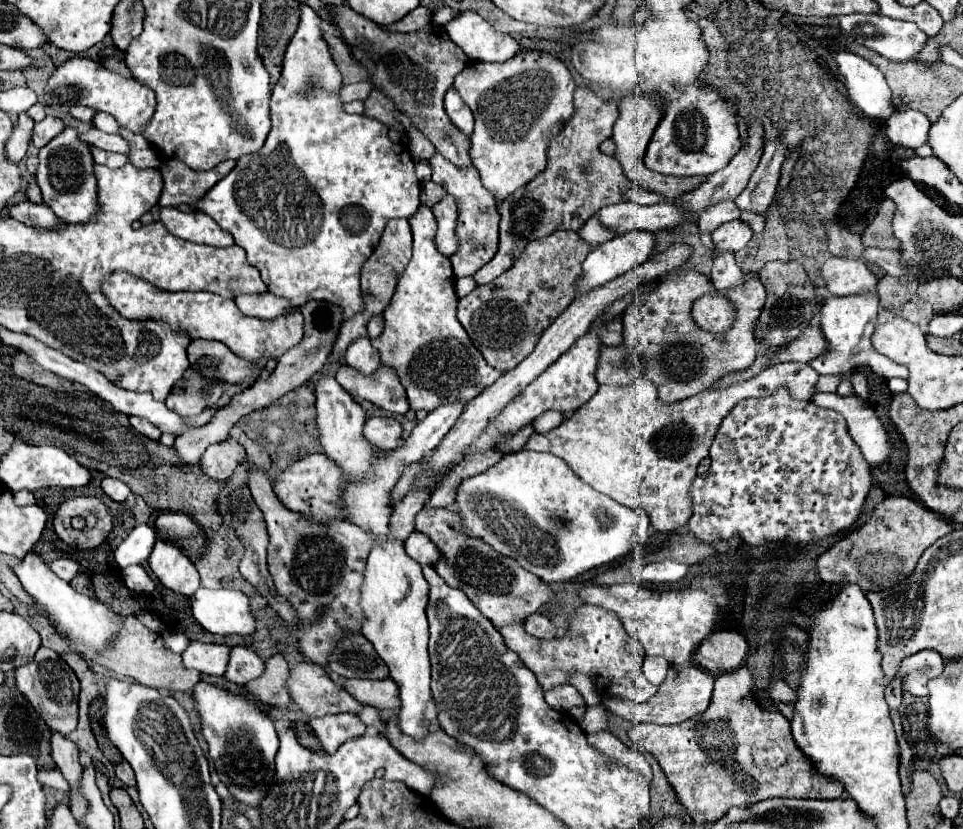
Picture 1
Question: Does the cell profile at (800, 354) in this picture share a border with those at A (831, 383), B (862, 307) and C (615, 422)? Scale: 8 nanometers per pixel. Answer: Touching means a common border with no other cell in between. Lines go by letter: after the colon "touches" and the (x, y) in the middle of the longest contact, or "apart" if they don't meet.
A: apart
B: touches (824, 341)
C: touches (791, 361)

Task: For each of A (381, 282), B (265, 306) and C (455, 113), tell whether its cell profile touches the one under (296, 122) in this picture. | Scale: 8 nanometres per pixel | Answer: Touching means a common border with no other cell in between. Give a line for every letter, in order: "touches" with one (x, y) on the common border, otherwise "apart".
A: touches (366, 260)
B: touches (283, 296)
C: apart

